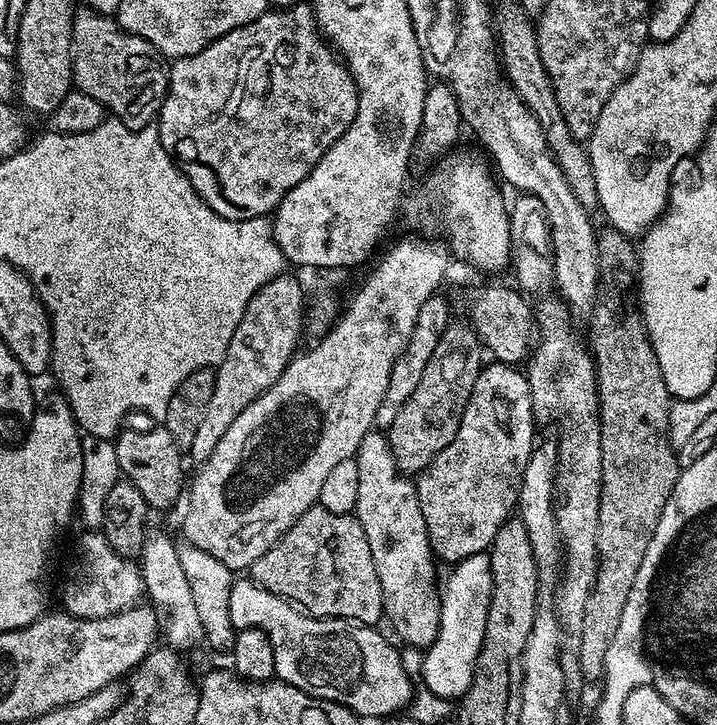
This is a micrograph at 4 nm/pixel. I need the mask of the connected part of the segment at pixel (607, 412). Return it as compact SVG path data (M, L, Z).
M608 226L605 227L605 232L601 231L597 235L597 250L598 250L598 270L600 271L600 285L596 287L596 297L594 298L594 306L590 323L592 326L588 330L590 343L590 351L596 363L596 394L600 398L600 461L602 462L602 478L600 479L600 501L598 502L598 554L600 561L598 562L598 570L596 571L596 581L592 587L590 599L586 601L586 614L582 618L582 634L578 642L578 662L582 666L582 674L585 681L596 682L603 681L604 678L604 663L606 662L606 649L610 646L610 641L616 636L620 636L620 623L622 622L623 610L626 607L627 599L630 595L631 587L634 586L634 578L637 577L638 566L642 563L642 558L647 556L647 547L650 546L652 540L658 536L658 518L662 518L662 506L666 506L666 502L670 498L670 494L674 490L674 486L678 482L682 471L680 457L677 449L674 447L671 440L668 439L668 409L670 407L670 397L668 387L664 381L662 374L662 366L658 366L658 354L654 354L654 346L648 337L648 331L644 325L644 315L640 313L638 296L634 289L638 284L638 273L640 270L640 258L638 248L629 237L617 230L617 228Z

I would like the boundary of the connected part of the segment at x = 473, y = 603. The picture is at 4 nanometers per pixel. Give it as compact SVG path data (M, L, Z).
M479 552L465 560L459 560L451 569L448 581L443 581L440 592L440 625L438 638L423 653L423 687L435 696L451 701L467 692L472 684L476 659L482 650L482 638L486 634L486 614L490 614L492 575L487 552Z

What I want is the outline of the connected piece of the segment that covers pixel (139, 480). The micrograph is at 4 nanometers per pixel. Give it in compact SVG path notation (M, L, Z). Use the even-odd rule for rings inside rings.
M156 426L153 432L127 432L121 431L115 437L116 453L118 454L118 466L120 475L123 479L128 480L134 486L138 486L138 494L148 504L149 509L168 508L176 499L181 499L182 493L186 488L186 476L184 480L184 464L180 461L182 449L179 444L174 442L170 430L163 426Z

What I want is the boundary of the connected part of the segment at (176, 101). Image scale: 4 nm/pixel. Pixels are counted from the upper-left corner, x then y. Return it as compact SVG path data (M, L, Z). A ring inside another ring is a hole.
M298 2L292 8L263 12L254 22L238 30L230 30L230 34L218 38L198 54L171 61L168 69L168 94L160 104L158 113L160 141L173 160L180 165L180 170L190 182L192 189L200 195L201 200L206 202L206 206L210 206L210 210L214 210L227 220L247 222L255 216L266 215L267 217L275 213L284 195L294 190L298 182L302 182L309 176L313 166L326 154L326 150L332 148L334 142L338 142L338 138L342 138L342 134L346 134L346 130L354 122L358 114L359 97L348 65L320 35L320 28L316 24L316 13L313 12L311 3Z

